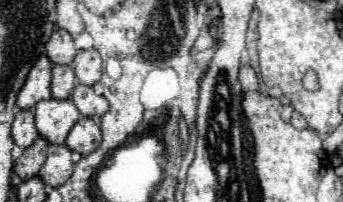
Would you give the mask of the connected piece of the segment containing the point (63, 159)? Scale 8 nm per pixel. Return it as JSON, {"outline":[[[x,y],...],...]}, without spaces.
{"outline":[[[50,144],[48,158],[40,170],[40,178],[50,184],[50,186],[60,186],[64,184],[74,170],[72,162],[72,150],[66,144]]]}

